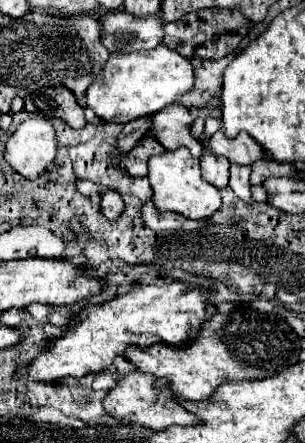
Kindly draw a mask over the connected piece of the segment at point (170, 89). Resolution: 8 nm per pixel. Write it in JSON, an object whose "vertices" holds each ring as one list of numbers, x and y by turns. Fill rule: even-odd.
{"vertices":[[159,44,153,50,141,50,131,54,115,54,111,56,101,74,87,88,87,106,105,122,111,124,127,124,141,116,157,114,167,104,175,102,183,92,187,92,193,84,193,64,181,54]]}

